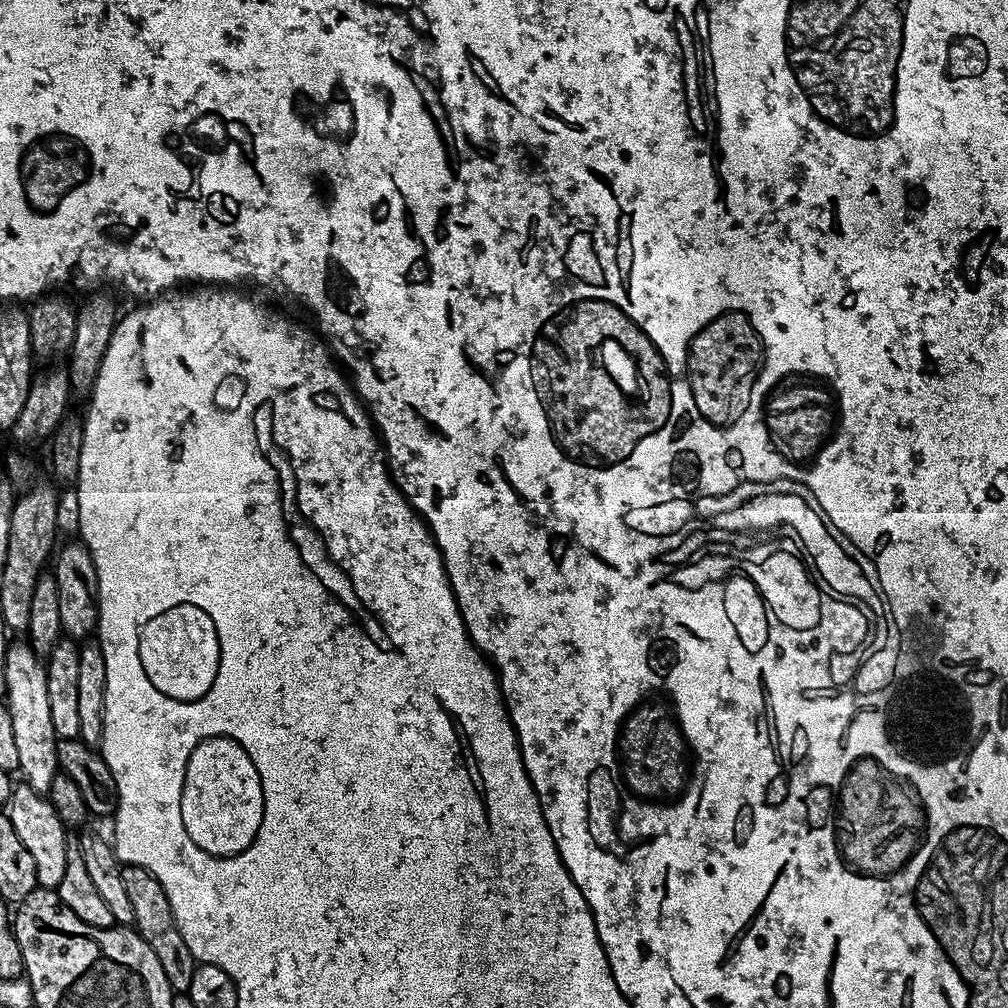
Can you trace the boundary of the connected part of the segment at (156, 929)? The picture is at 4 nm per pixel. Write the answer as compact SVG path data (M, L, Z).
M133 864L123 865L122 883L130 898L130 903L134 905L136 919L134 927L140 933L140 937L148 943L150 950L154 950L158 962L162 962L162 970L166 970L166 982L170 982L173 993L187 993L194 961L190 954L190 946L186 946L186 938L182 938L180 928L170 910L170 898L166 898L166 890L162 890L154 874L142 870L142 866Z

